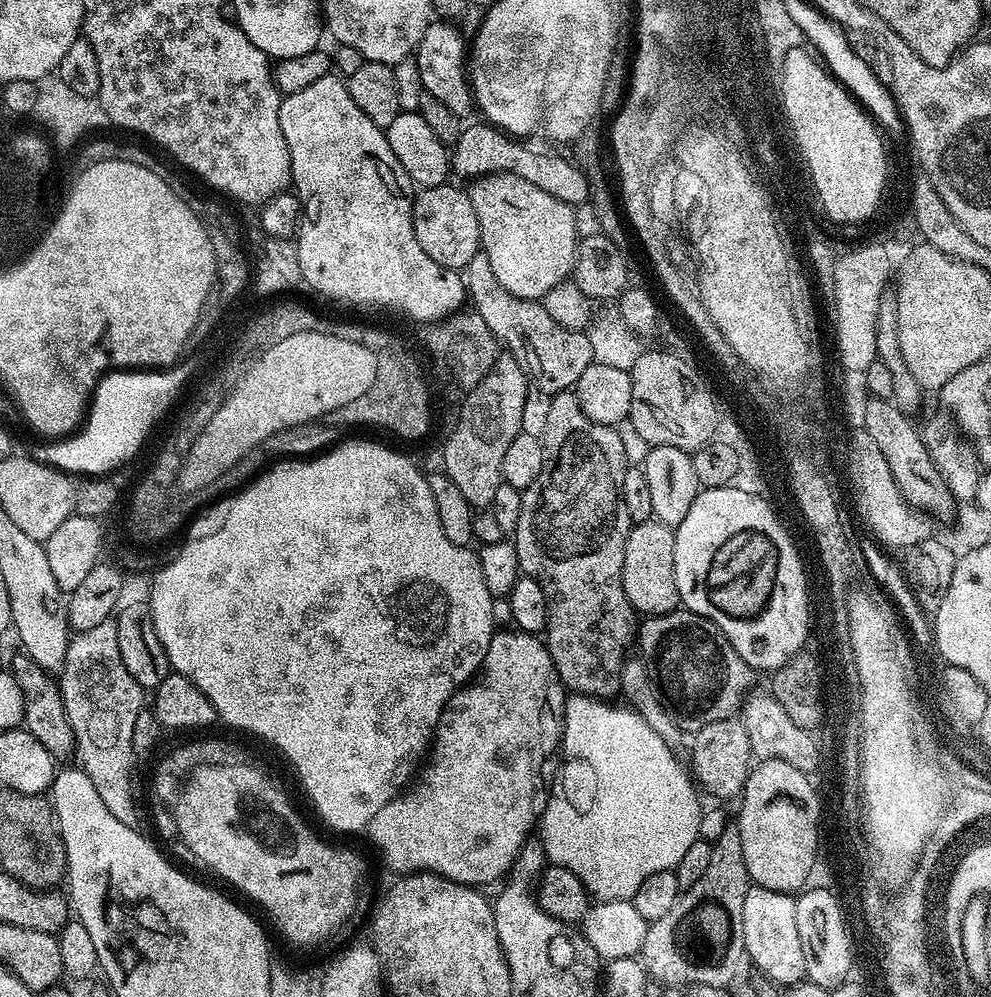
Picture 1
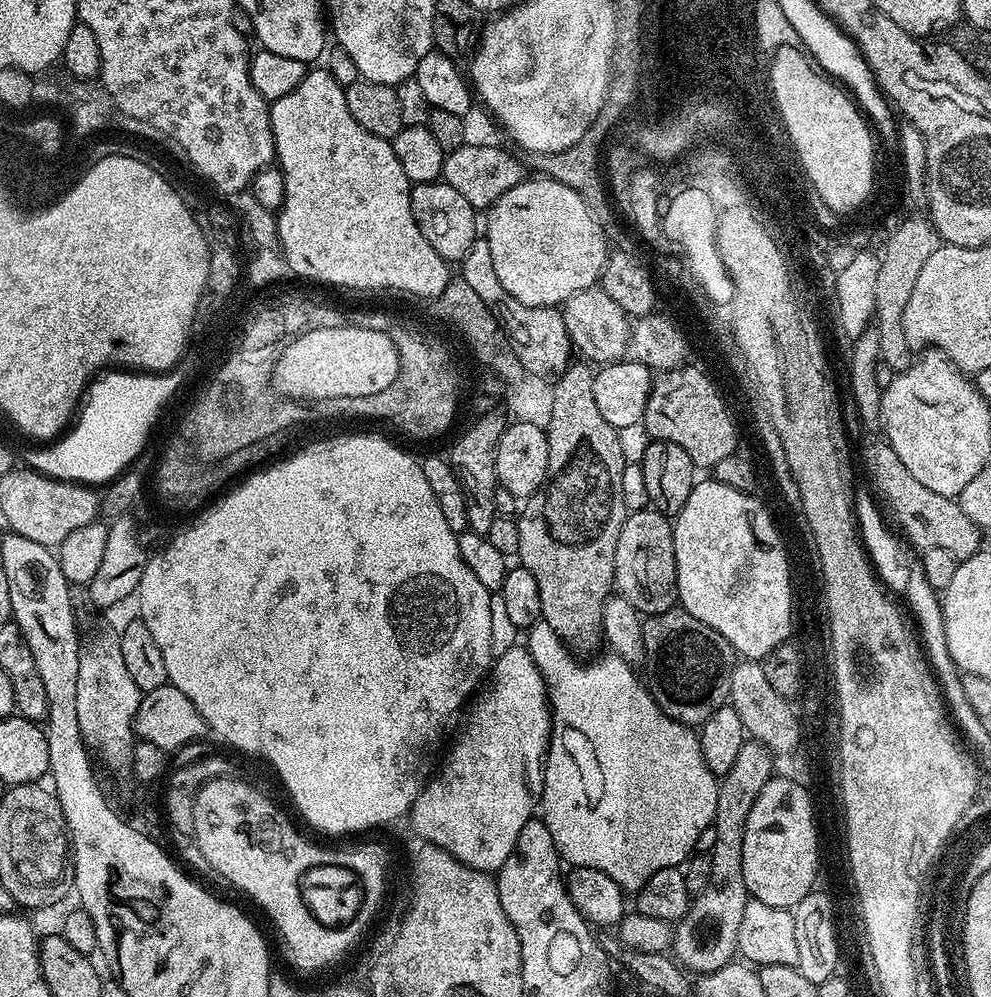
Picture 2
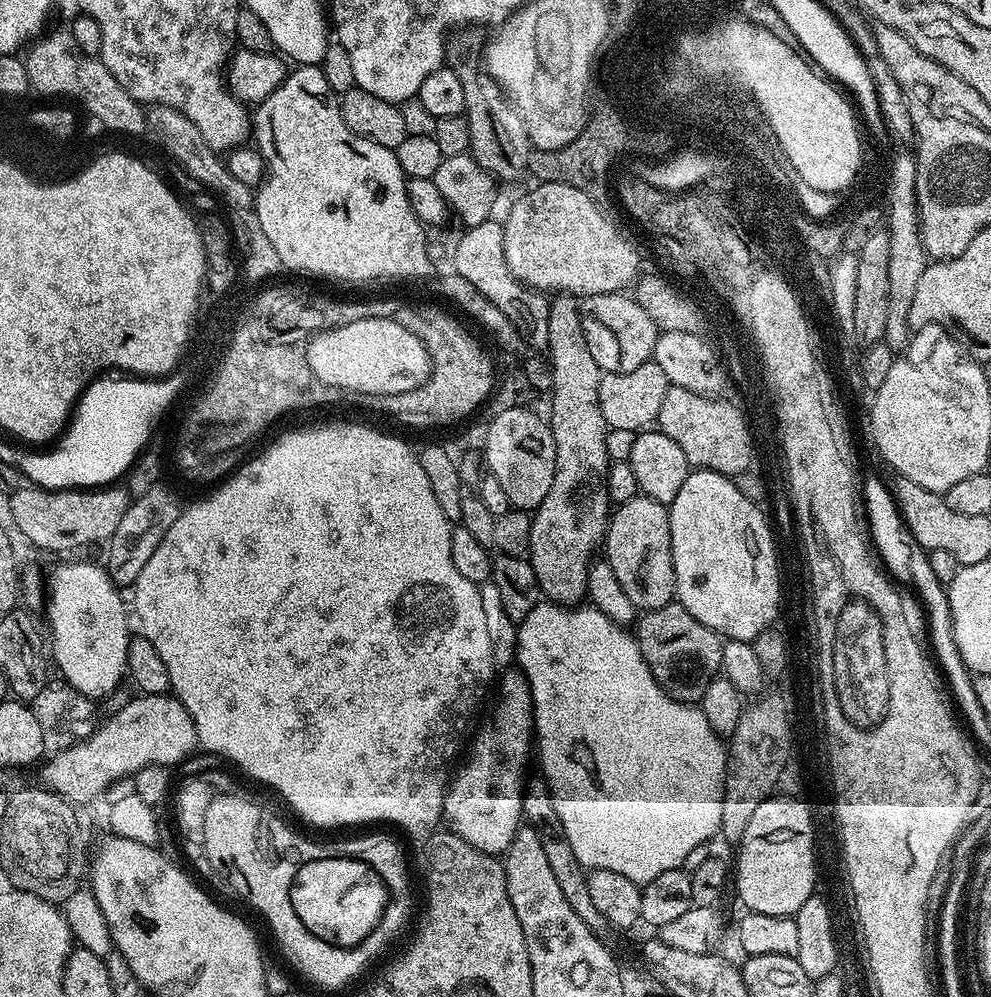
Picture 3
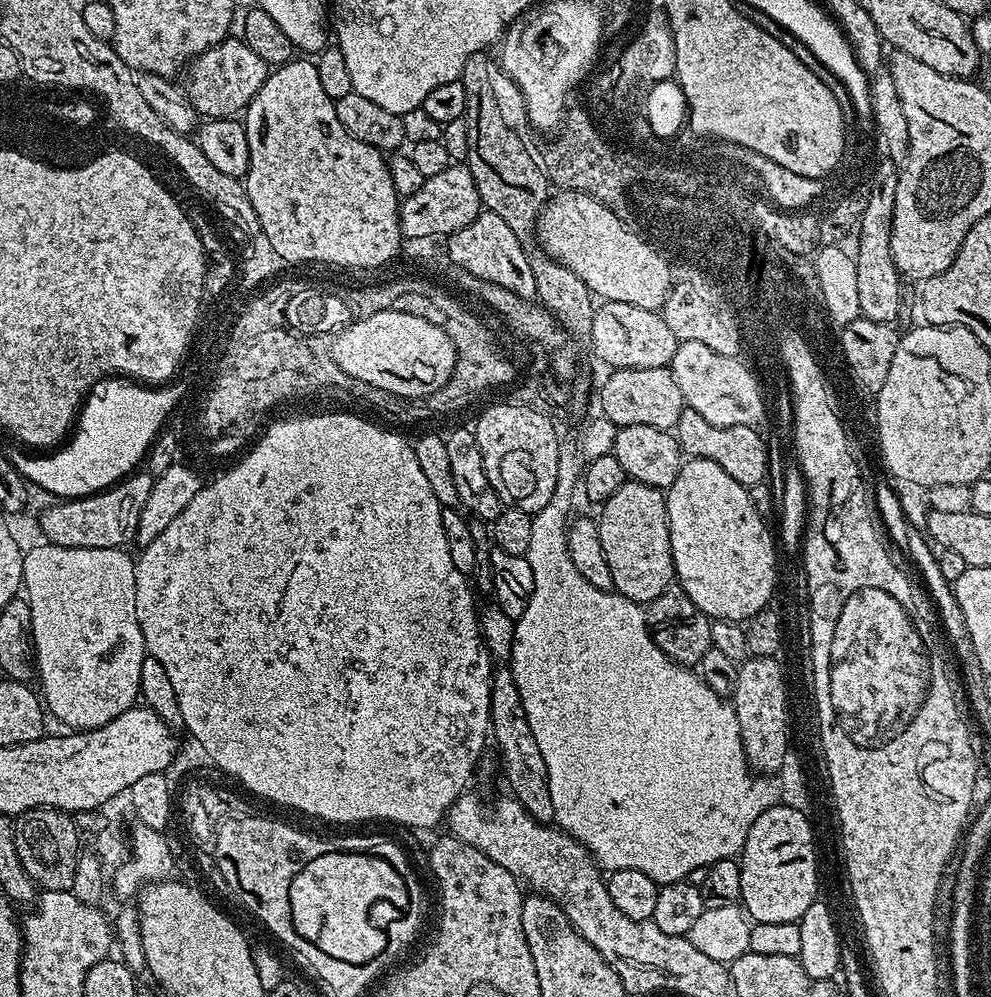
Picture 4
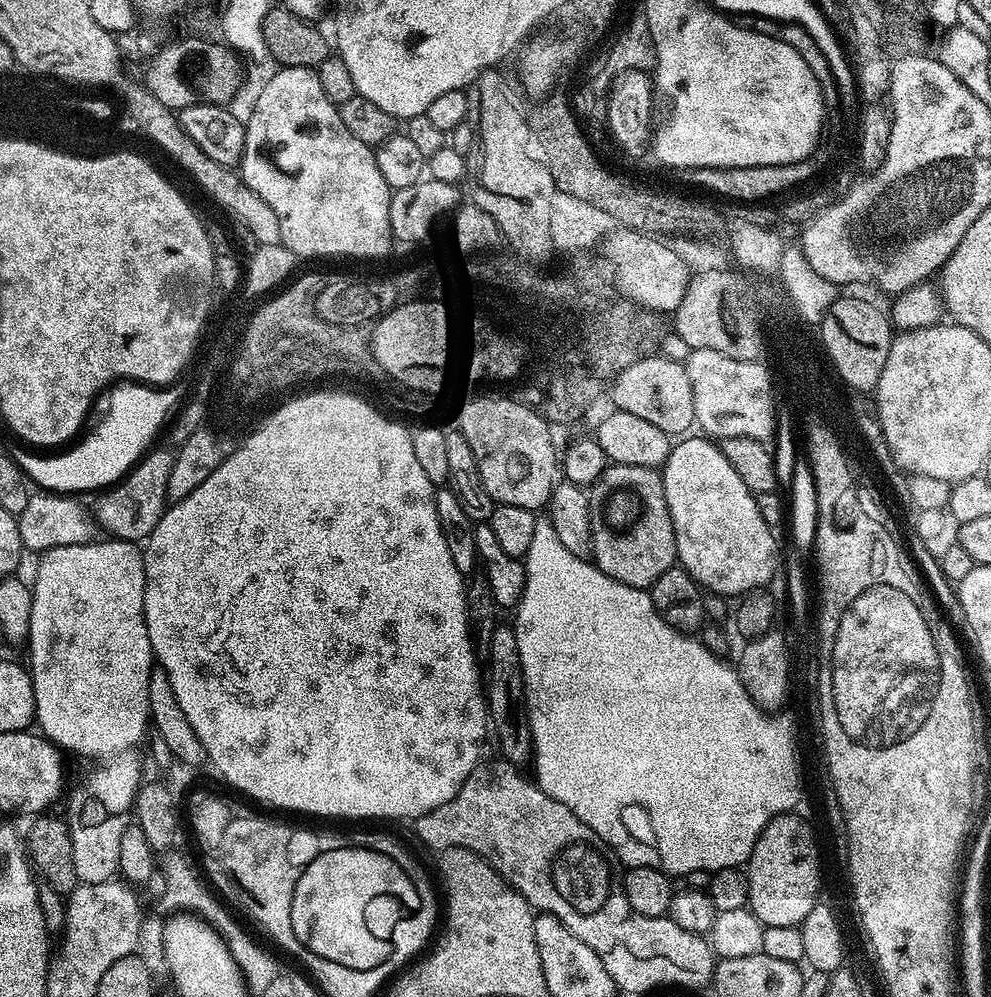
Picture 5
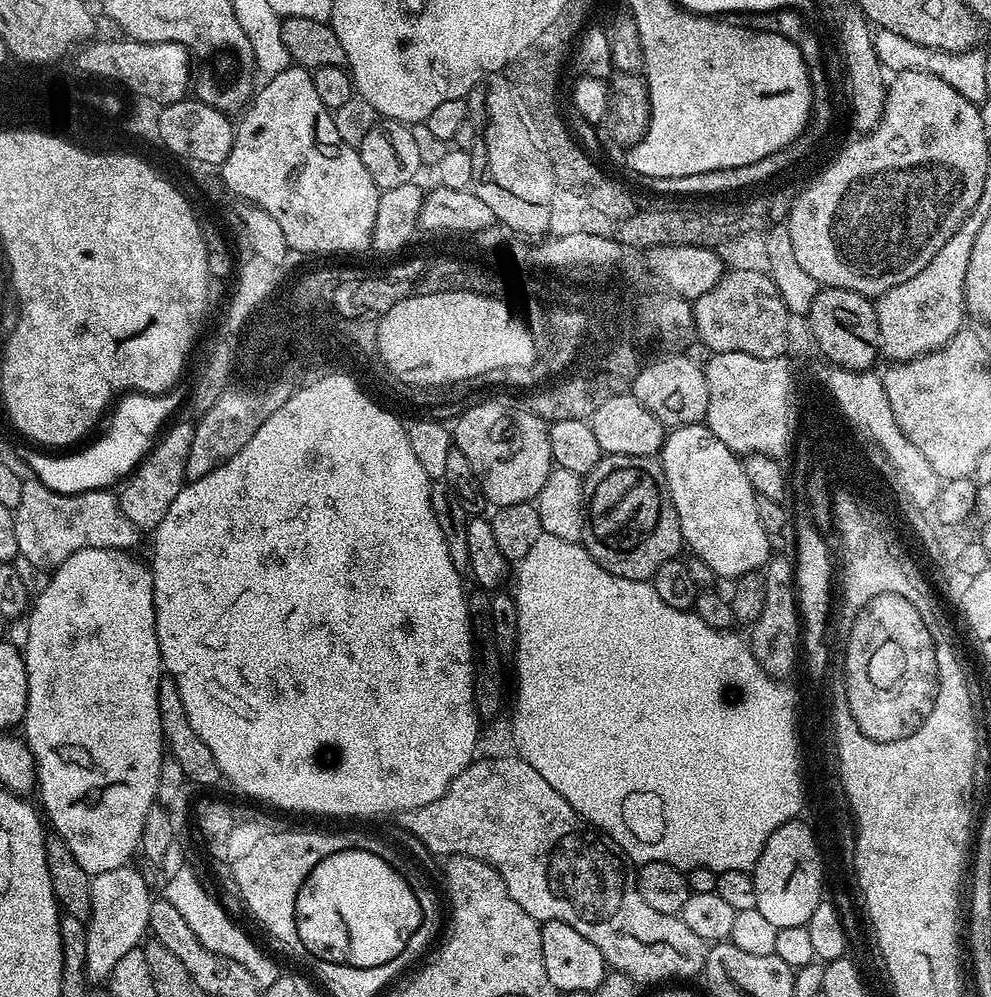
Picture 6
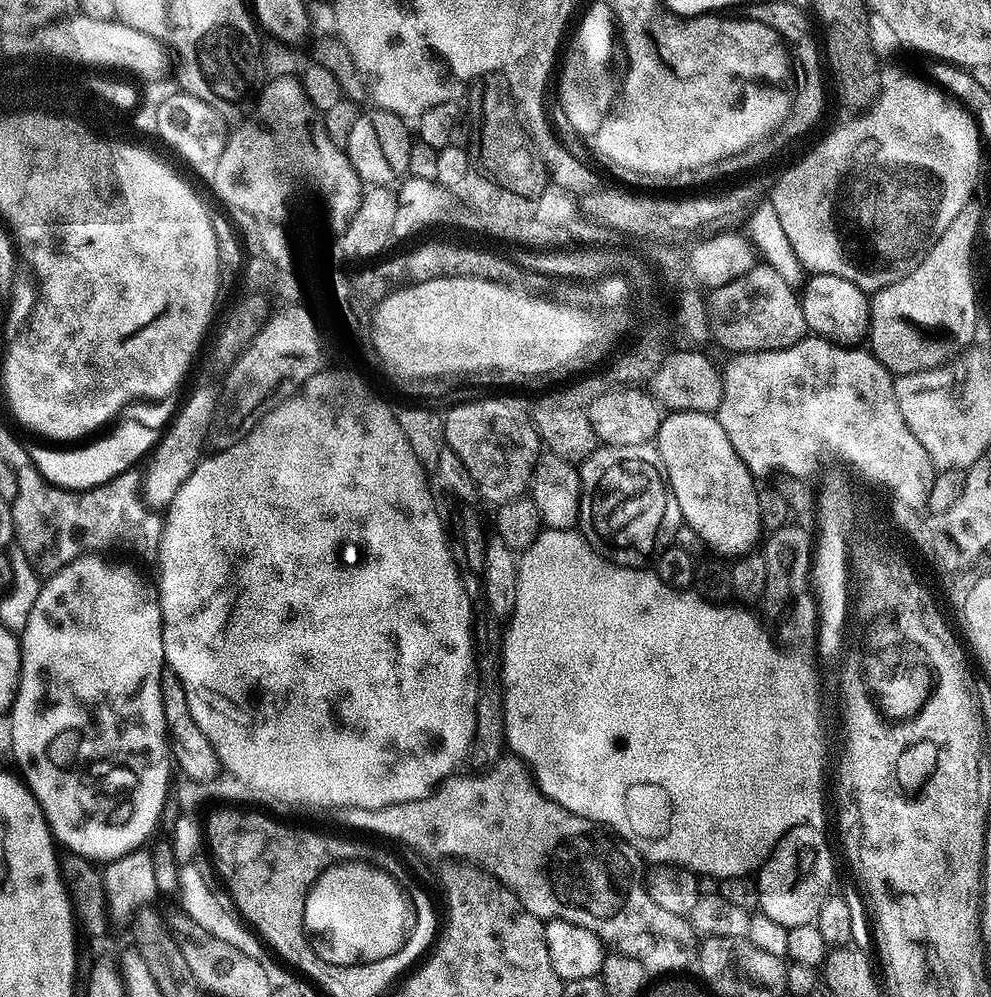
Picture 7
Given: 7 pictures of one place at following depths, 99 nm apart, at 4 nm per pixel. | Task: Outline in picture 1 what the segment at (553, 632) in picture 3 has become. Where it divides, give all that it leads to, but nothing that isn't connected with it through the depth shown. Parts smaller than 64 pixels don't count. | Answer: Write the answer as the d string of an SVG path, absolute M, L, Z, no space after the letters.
M575 694L569 695L564 702L564 735L560 737L560 746L558 749L558 763L555 765L554 771L550 776L550 787L548 790L548 801L544 807L544 815L540 817L538 825L538 839L544 846L545 857L551 863L562 866L566 870L570 870L570 874L574 874L584 884L584 889L588 891L589 897L595 898L597 901L606 900L628 900L631 901L634 898L634 894L638 894L638 886L642 886L642 882L646 882L646 878L650 878L650 874L658 874L659 872L670 872L676 869L678 862L682 862L682 857L686 855L686 850L690 850L690 846L694 846L694 842L701 839L702 832L700 832L700 796L697 785L694 783L693 777L690 775L689 769L684 768L676 761L673 745L667 744L667 742L658 735L654 730L650 730L650 726L639 714L636 709L631 706L625 706L623 703L612 704L616 702L609 702L604 698L597 698L595 696L578 696Z

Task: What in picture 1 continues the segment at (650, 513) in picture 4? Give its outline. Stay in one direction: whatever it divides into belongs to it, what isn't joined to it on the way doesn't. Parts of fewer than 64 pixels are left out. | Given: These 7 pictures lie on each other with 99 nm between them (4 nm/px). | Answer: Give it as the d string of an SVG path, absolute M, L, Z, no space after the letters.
M655 518L633 523L626 538L626 550L622 558L622 586L633 609L645 617L661 616L681 607L678 582L674 578L673 528Z

